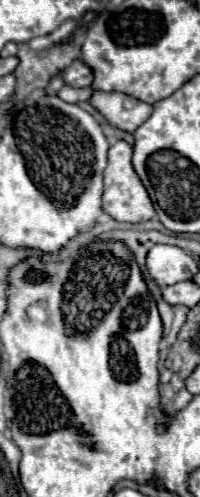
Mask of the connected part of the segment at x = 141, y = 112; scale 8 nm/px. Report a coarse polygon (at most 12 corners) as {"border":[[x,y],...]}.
{"border":[[93,91],[109,125],[133,133],[153,111],[125,93]]}

